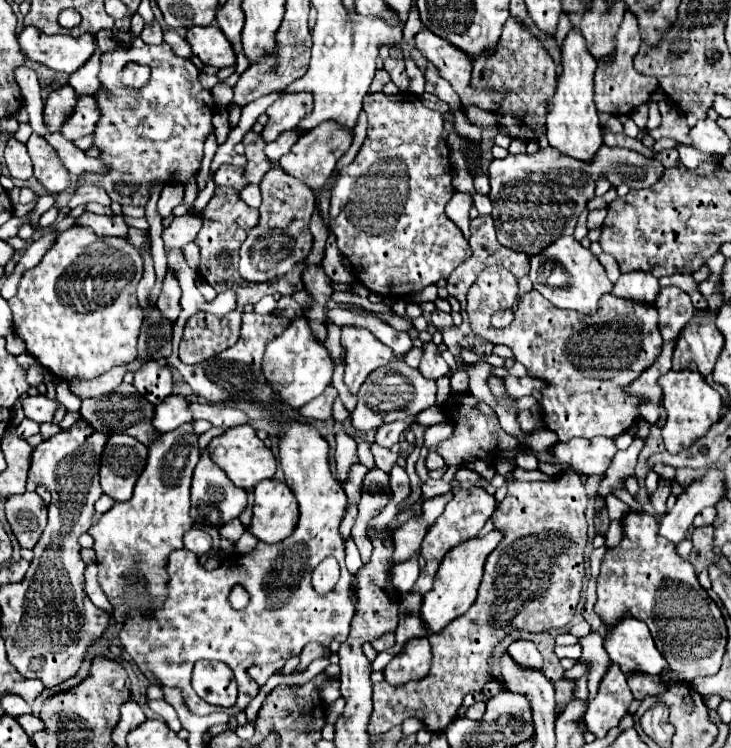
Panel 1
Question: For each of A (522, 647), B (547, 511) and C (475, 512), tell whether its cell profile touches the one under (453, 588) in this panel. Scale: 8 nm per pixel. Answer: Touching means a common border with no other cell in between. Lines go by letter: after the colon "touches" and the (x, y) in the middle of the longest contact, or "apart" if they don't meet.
A: apart
B: touches (478, 586)
C: touches (443, 559)

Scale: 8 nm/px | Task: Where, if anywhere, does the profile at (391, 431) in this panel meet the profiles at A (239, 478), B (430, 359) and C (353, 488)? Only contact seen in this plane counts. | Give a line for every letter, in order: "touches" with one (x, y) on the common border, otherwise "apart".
A: apart
B: apart
C: apart

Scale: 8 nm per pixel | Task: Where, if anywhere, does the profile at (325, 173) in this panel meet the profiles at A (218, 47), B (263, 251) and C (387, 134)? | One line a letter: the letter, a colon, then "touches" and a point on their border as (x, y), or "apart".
A: apart
B: touches (299, 182)
C: touches (328, 209)

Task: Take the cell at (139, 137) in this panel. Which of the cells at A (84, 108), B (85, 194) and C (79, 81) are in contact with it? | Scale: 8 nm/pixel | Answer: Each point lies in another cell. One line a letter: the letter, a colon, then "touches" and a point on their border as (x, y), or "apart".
A: touches (99, 112)
B: touches (100, 187)
C: touches (100, 88)

